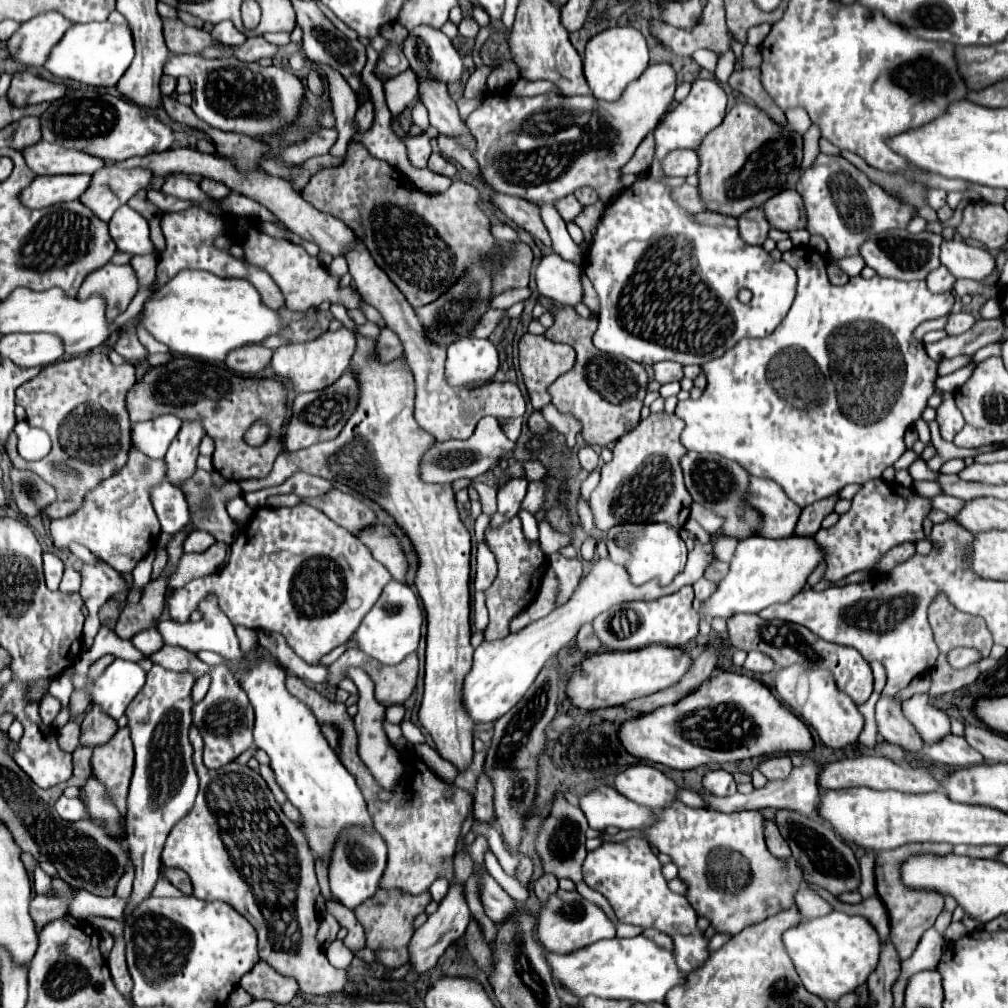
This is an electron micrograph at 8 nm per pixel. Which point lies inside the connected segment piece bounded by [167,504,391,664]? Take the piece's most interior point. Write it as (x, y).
(298, 573)

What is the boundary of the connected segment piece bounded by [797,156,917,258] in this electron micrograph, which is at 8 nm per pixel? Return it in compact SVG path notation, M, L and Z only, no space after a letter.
M817 156L813 166L799 178L797 192L803 198L807 232L823 236L833 258L859 254L865 240L893 228L907 228L909 220L917 214L917 208L887 194L879 184L871 182L861 170L841 156Z

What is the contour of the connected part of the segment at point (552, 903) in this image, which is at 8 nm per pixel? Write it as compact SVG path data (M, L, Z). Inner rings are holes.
M557 890L551 894L539 908L539 926L537 926L537 940L547 952L557 952L557 954L569 954L579 948L585 948L597 940L603 938L613 938L615 936L615 924L605 916L605 912L587 902L581 894L577 892L565 892Z

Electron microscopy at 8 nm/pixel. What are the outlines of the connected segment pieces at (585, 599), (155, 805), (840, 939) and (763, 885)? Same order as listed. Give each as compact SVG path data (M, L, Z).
M691 534L691 540L693 540L693 550L689 552L689 560L687 560L685 570L679 572L673 578L673 582L667 586L659 586L657 580L649 580L641 586L635 586L623 566L615 564L611 558L601 558L593 564L591 572L581 580L581 584L577 586L577 590L573 592L573 596L565 604L557 606L545 618L531 622L523 630L509 634L507 638L501 638L495 642L485 640L475 650L473 668L467 674L465 688L463 688L463 704L465 704L467 712L471 714L471 718L477 724L481 724L481 722L495 722L503 714L507 714L523 698L523 694L531 688L531 684L535 682L543 664L547 660L551 660L561 648L565 648L577 636L577 632L583 624L593 622L593 618L597 618L601 612L609 610L611 606L631 602L631 600L655 600L655 598L677 592L685 584L695 584L705 574L705 568L715 560L713 546L717 542L717 534L711 534L711 540L707 544L703 544L693 534Z
M153 664L153 668L147 672L145 686L137 692L137 696L125 710L131 728L131 740L135 746L135 772L127 798L127 844L131 848L129 852L135 866L135 880L123 920L131 916L137 904L151 896L155 882L159 880L161 850L165 838L181 820L181 816L189 814L197 796L199 778L191 760L193 746L189 742L193 684L193 674L173 672L159 664Z
M833 910L827 916L805 920L795 928L789 928L783 934L783 944L795 964L795 970L803 982L803 986L811 992L817 994L823 1000L839 1000L841 996L857 990L867 982L867 976L877 968L879 962L879 952L881 952L881 940L875 932L875 928L863 918L863 916L849 916L845 912Z
M681 802L671 804L659 812L659 824L645 828L649 842L671 856L673 864L679 868L679 878L687 884L687 900L697 912L711 922L717 934L735 934L749 924L757 924L775 912L781 912L795 904L793 896L801 886L801 868L795 858L775 858L765 850L763 838L763 816L759 812L717 812L707 808L689 808Z

